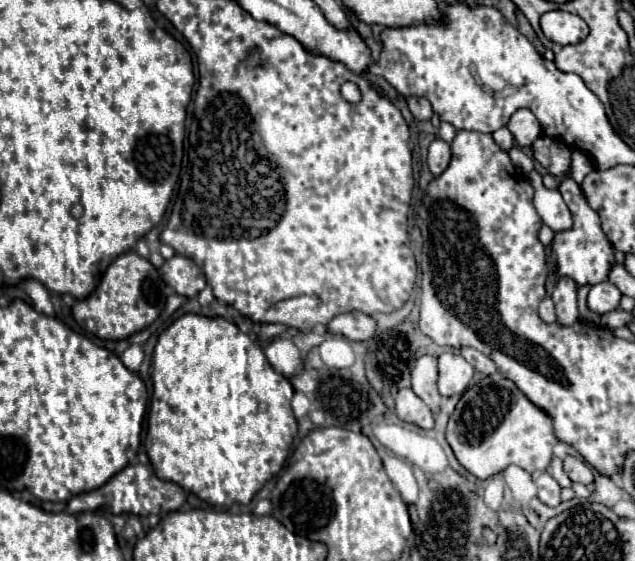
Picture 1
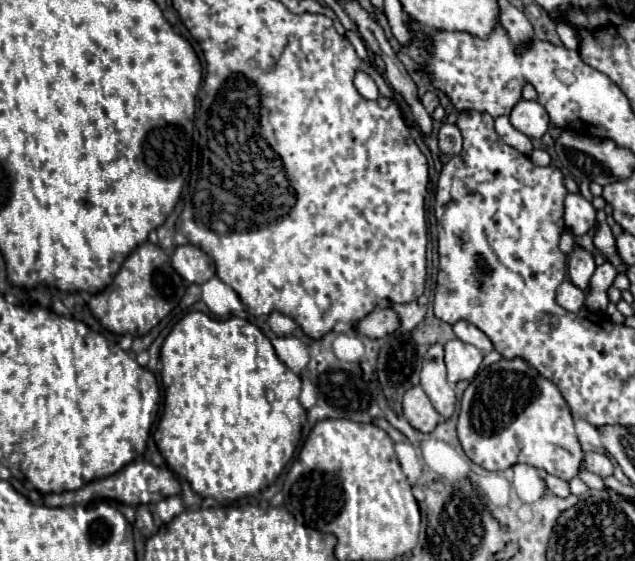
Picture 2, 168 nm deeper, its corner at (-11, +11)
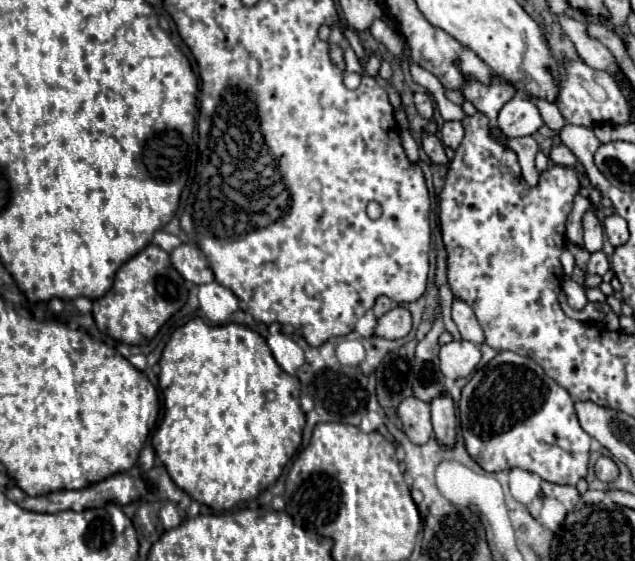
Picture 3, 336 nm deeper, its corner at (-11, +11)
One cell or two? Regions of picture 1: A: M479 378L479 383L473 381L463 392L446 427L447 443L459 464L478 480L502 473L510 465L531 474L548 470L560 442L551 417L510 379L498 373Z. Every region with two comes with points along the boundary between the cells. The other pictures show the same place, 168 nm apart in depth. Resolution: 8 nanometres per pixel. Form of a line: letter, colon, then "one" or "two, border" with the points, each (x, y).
A: one

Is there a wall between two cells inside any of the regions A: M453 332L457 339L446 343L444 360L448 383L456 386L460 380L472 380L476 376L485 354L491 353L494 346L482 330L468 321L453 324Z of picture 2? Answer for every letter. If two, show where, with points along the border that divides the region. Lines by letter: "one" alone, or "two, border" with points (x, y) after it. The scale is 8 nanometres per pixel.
A: two, border (457, 339), (459, 338), (466, 343), (471, 343), (485, 353)

